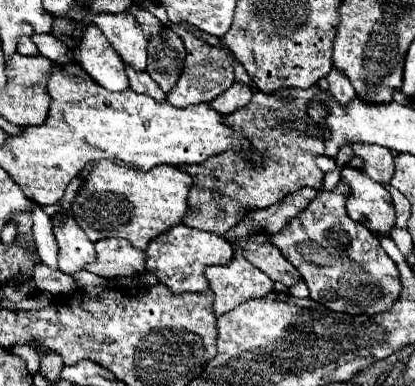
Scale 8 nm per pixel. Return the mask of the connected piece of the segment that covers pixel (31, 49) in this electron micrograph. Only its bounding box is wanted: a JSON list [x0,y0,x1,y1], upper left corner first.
[17,37,39,57]

